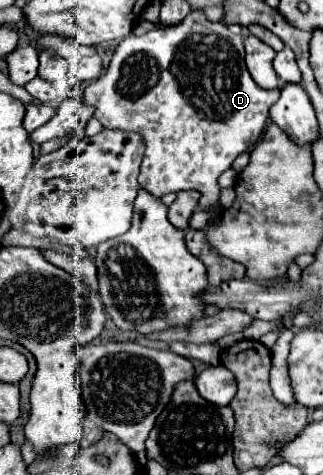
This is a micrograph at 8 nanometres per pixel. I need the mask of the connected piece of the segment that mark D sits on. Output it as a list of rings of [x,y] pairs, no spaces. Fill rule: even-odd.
[[[196,16],[194,20],[182,20],[178,26],[172,28],[172,32],[166,32],[166,30],[152,30],[144,36],[134,36],[130,34],[128,38],[122,40],[122,44],[118,44],[114,56],[112,56],[112,62],[106,70],[106,74],[102,74],[98,80],[94,80],[92,84],[86,86],[86,92],[84,92],[84,100],[86,104],[92,104],[96,106],[96,112],[94,112],[94,118],[100,120],[100,124],[108,130],[136,130],[136,134],[140,134],[144,138],[144,144],[146,144],[146,154],[144,154],[144,160],[142,160],[142,168],[140,168],[140,176],[138,176],[138,182],[144,190],[148,190],[150,194],[162,198],[168,193],[178,193],[182,190],[196,190],[200,192],[200,200],[198,200],[198,208],[200,210],[208,210],[212,212],[210,220],[218,220],[220,218],[220,188],[218,188],[218,176],[222,172],[226,172],[234,158],[246,150],[250,150],[258,136],[262,134],[264,130],[264,124],[266,124],[266,118],[268,118],[268,108],[278,100],[280,96],[280,90],[274,88],[274,90],[262,90],[254,80],[252,76],[248,74],[246,70],[246,64],[244,64],[244,46],[242,46],[242,36],[236,36],[236,34],[230,34],[230,30],[222,24],[222,22],[208,22],[204,16]]]

